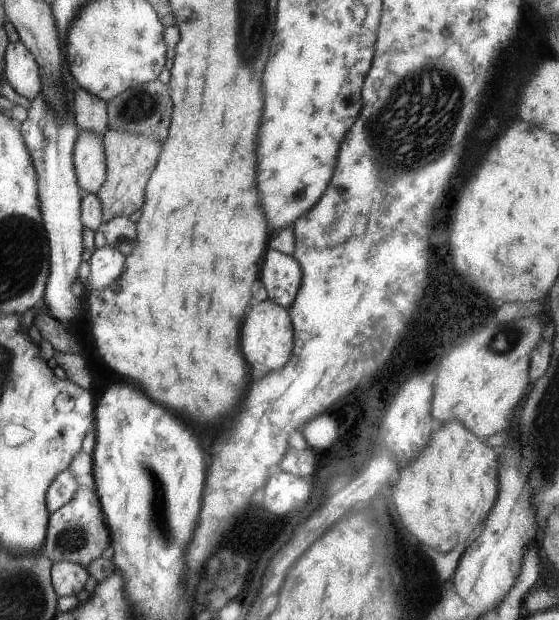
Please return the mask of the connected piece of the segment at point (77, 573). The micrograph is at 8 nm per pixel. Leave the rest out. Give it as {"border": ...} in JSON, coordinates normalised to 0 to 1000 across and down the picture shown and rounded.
{"border":[[[104,905],[89,915],[89,939],[102,965],[136,961],[150,948],[156,934],[152,915],[122,905]]]}

